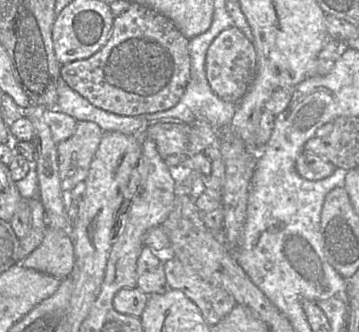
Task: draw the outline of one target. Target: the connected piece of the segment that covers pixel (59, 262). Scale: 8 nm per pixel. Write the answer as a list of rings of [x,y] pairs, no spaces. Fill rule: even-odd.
[[[47,227],[41,244],[20,264],[62,280],[70,276],[74,262],[70,231]]]

